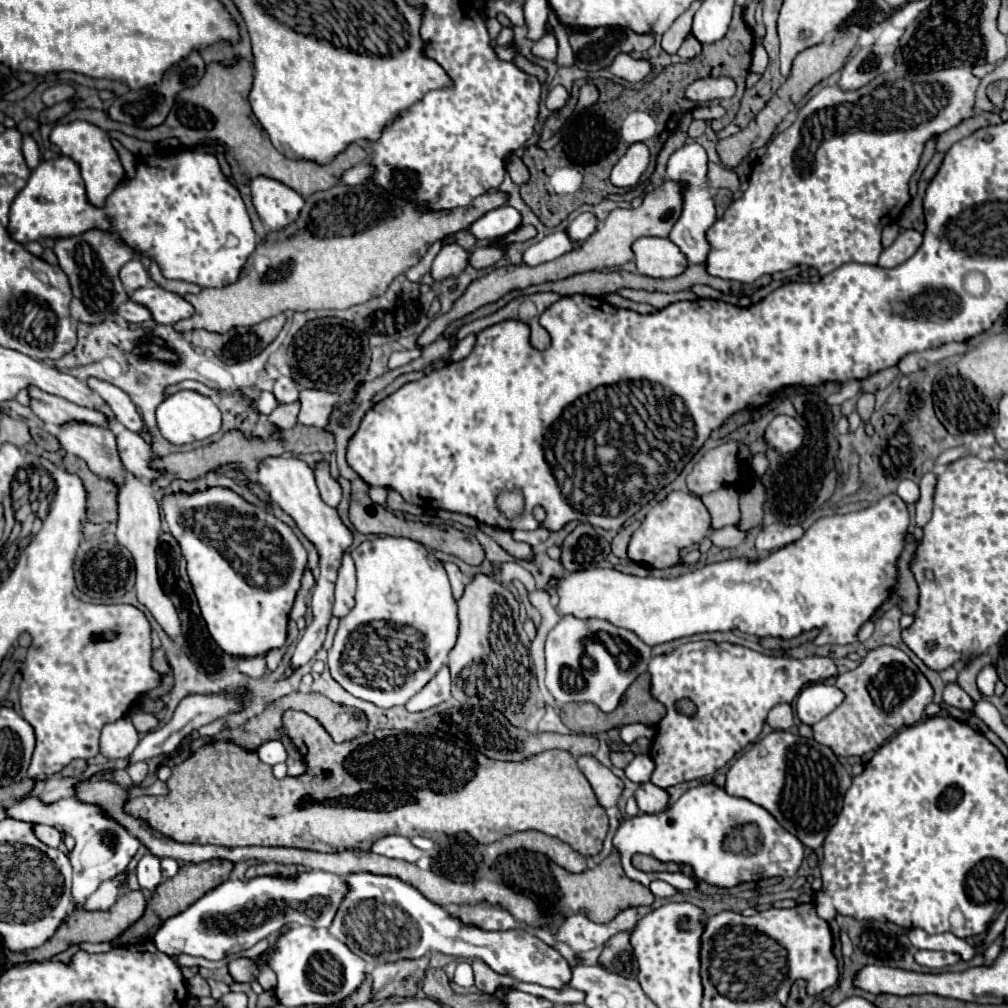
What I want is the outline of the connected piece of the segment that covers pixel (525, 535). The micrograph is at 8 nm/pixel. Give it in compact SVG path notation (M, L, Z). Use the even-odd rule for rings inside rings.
M539 527L535 531L511 531L511 535L513 535L515 541L525 541L525 543L529 543L529 545L535 547L535 545L541 545L541 543L547 541L549 531L543 529L543 527Z

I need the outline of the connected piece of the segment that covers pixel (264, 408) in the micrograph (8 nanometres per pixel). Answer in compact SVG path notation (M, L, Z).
M263 391L261 397L259 397L259 401L257 401L253 407L255 407L259 413L271 413L277 405L279 405L279 401L275 399L275 395L273 395L271 391Z

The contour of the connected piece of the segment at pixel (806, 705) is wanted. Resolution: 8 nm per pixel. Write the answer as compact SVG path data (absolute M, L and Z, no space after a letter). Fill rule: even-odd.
M807 685L797 697L797 715L801 723L815 725L825 715L829 715L837 705L841 705L843 697L845 695L835 685Z

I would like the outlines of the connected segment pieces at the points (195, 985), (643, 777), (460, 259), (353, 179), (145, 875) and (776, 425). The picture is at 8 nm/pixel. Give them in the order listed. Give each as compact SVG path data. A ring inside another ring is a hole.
M197 975L197 977L193 977L193 979L189 981L189 993L195 995L195 997L205 997L205 995L209 995L209 987L207 987L207 983L205 983L205 979L203 979L201 975Z
M635 755L635 759L625 767L625 775L635 783L647 783L655 771L655 763L649 755Z
M455 243L445 245L439 251L439 255L435 257L435 261L433 261L431 275L437 281L443 281L443 279L453 277L453 275L459 275L465 269L467 261L469 261L469 253L463 247L455 245Z
M355 165L355 167L347 169L341 175L341 183L345 183L345 185L357 185L357 183L367 181L369 175L371 175L371 167L369 165Z
M151 853L143 855L141 861L139 861L139 865L137 865L137 877L139 877L139 885L143 889L153 891L163 881L159 859L155 855L151 855Z
M777 415L765 431L765 443L779 453L795 451L803 443L803 427L789 415Z

